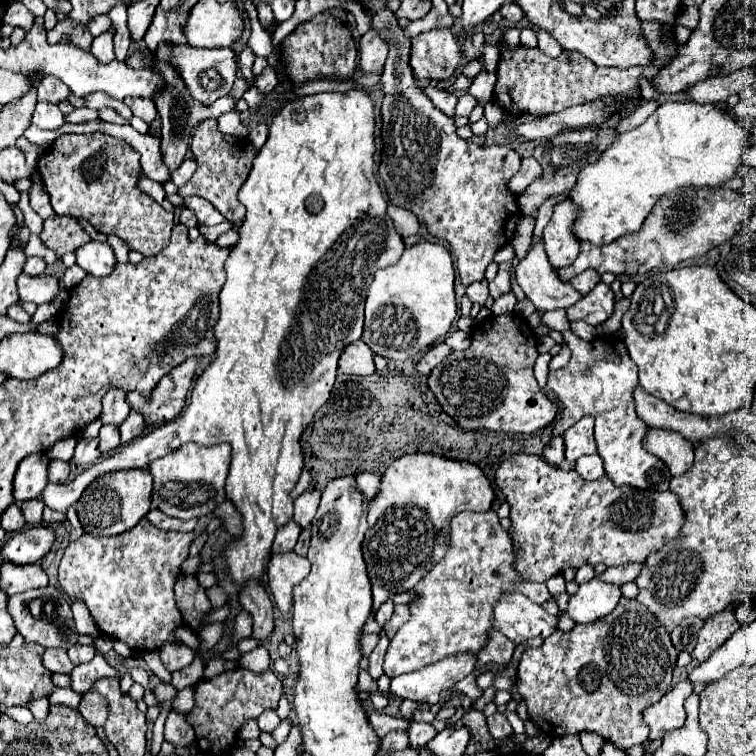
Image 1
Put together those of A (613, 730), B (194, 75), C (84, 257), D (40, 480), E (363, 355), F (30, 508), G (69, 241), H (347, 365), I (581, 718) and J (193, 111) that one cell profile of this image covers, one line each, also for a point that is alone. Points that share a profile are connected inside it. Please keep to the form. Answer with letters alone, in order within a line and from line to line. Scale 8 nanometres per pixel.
A I
B
C
D
E H
F
G
J

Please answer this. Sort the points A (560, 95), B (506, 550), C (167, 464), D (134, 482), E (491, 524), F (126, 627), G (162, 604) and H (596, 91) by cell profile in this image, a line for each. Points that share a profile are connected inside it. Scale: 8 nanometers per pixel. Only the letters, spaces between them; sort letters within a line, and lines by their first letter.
A H
B E
C
D
F G

